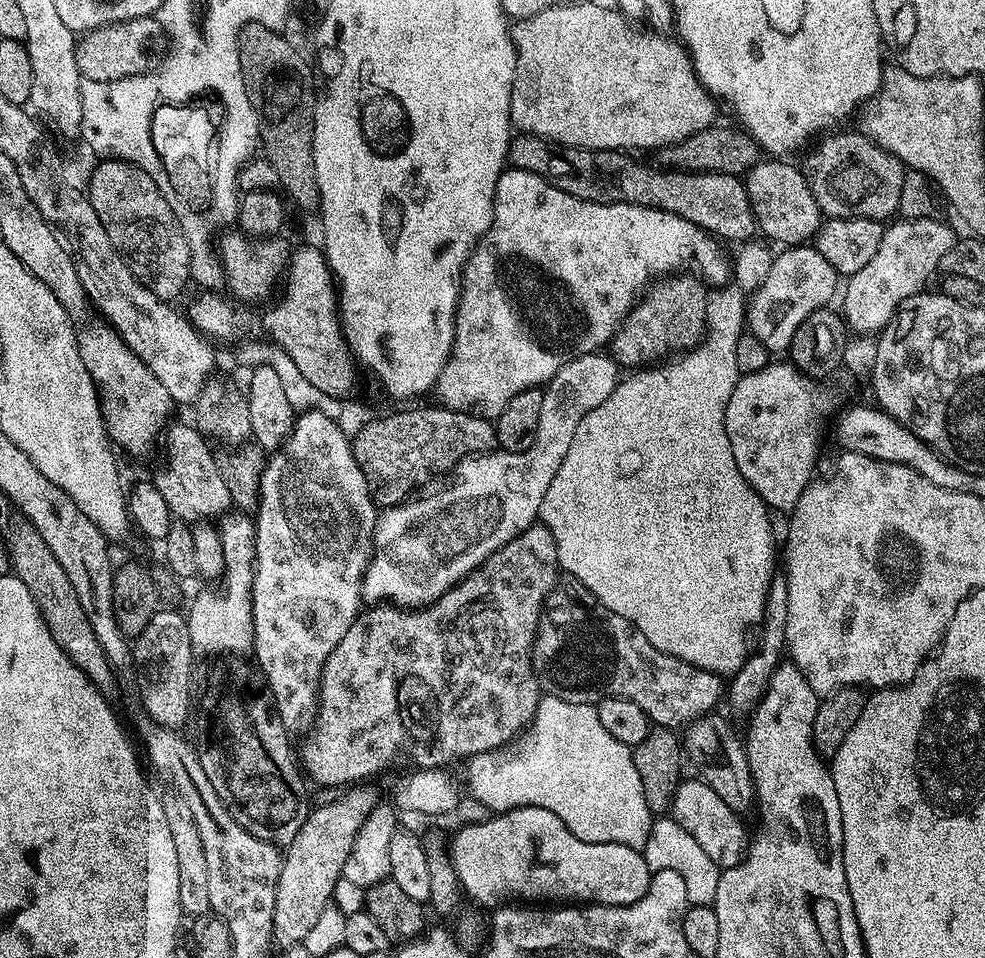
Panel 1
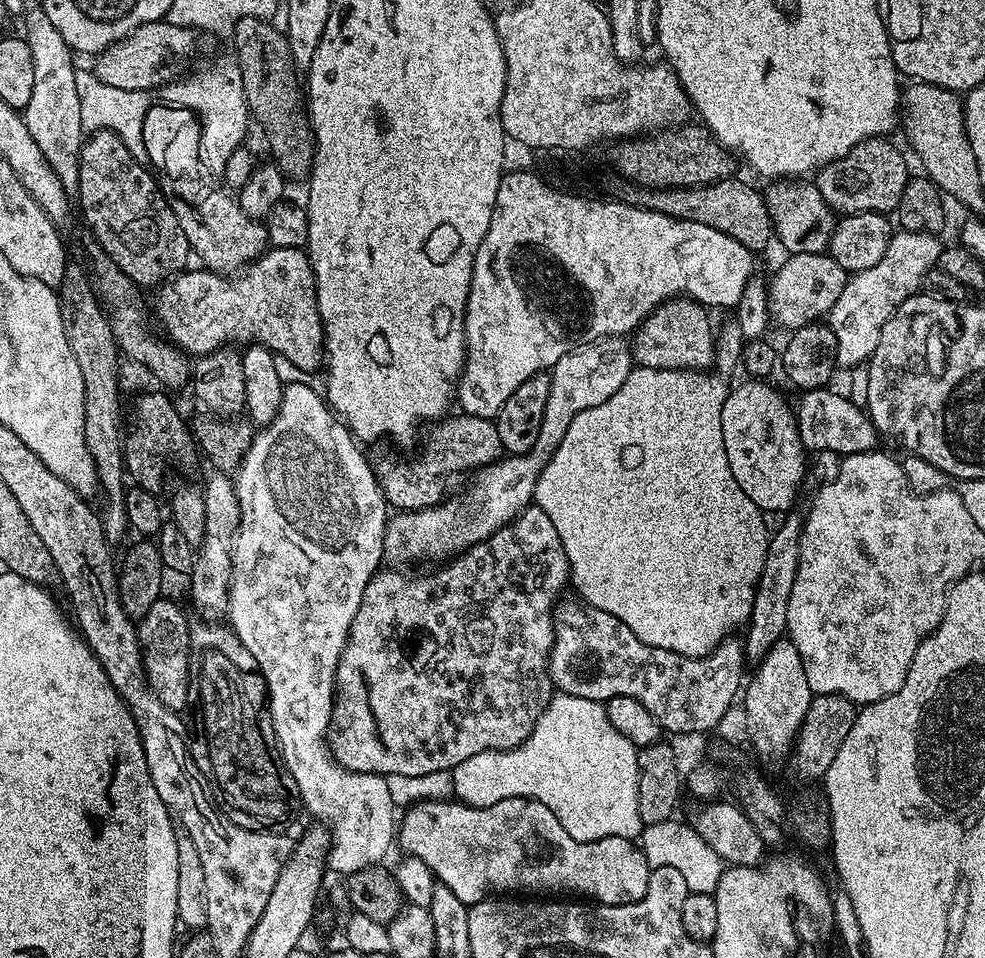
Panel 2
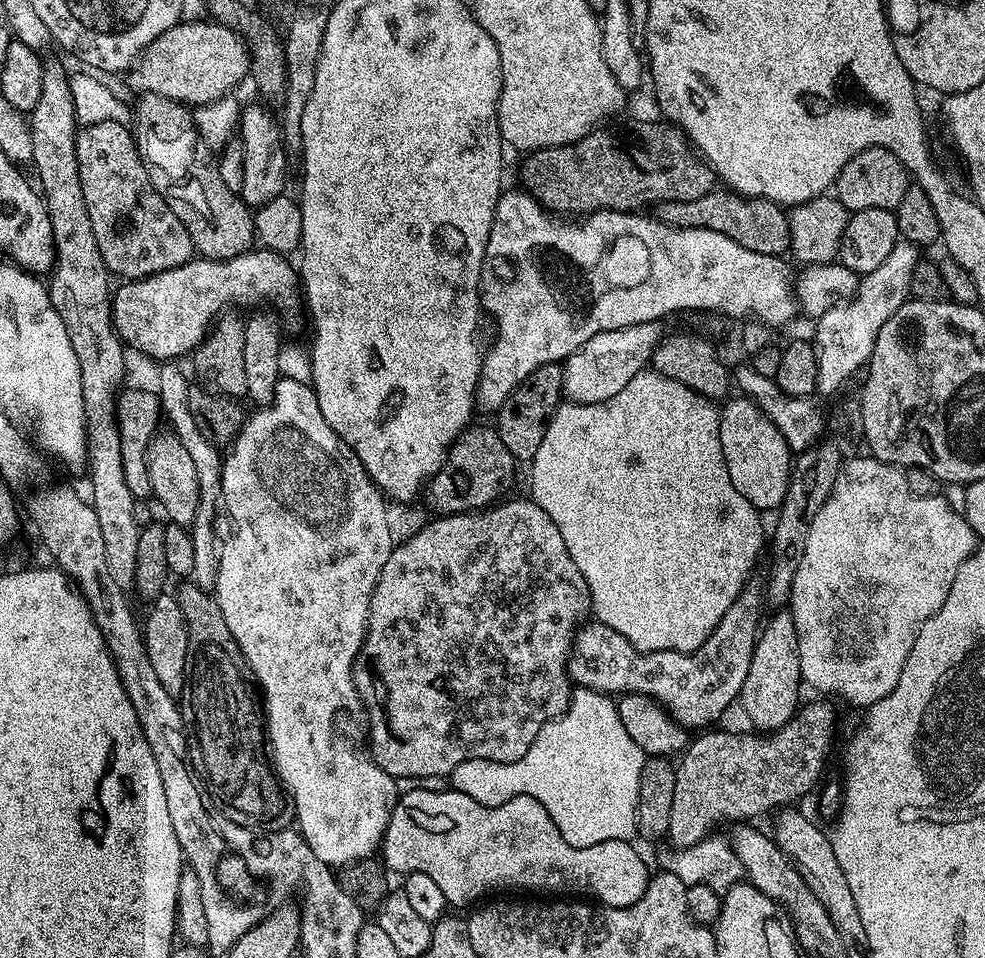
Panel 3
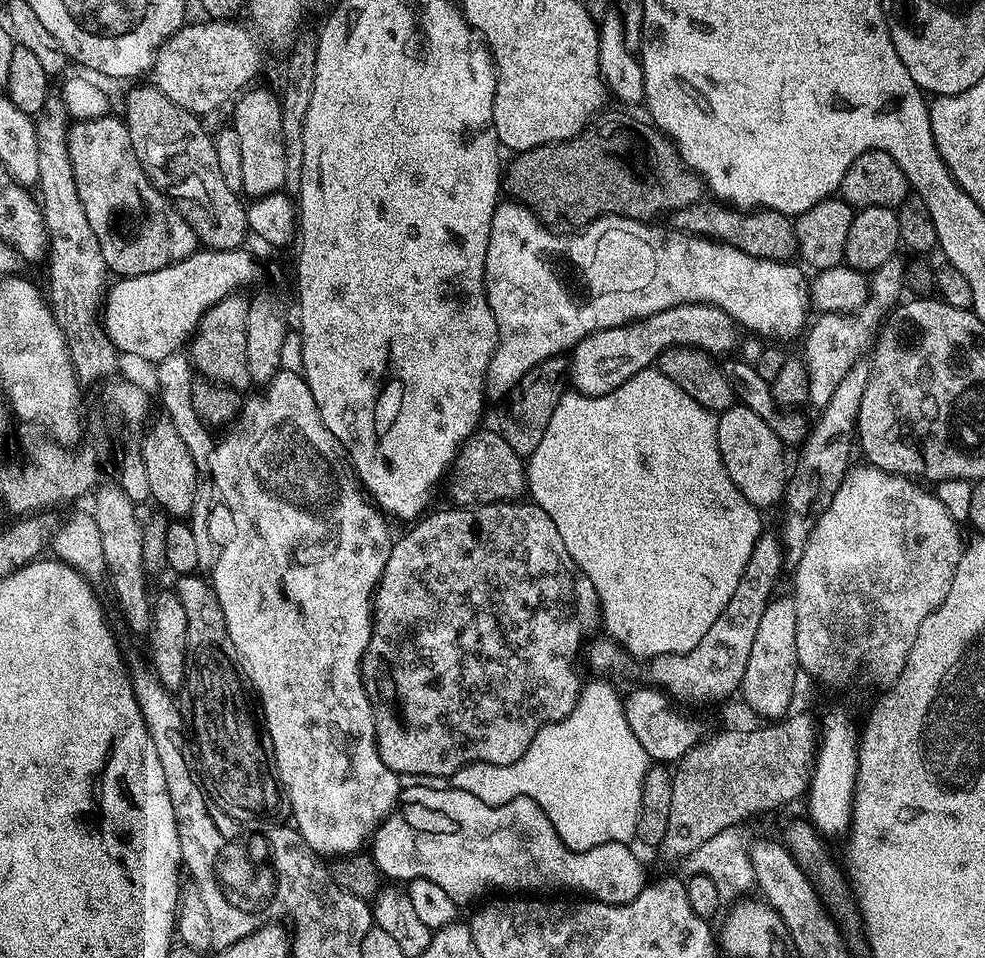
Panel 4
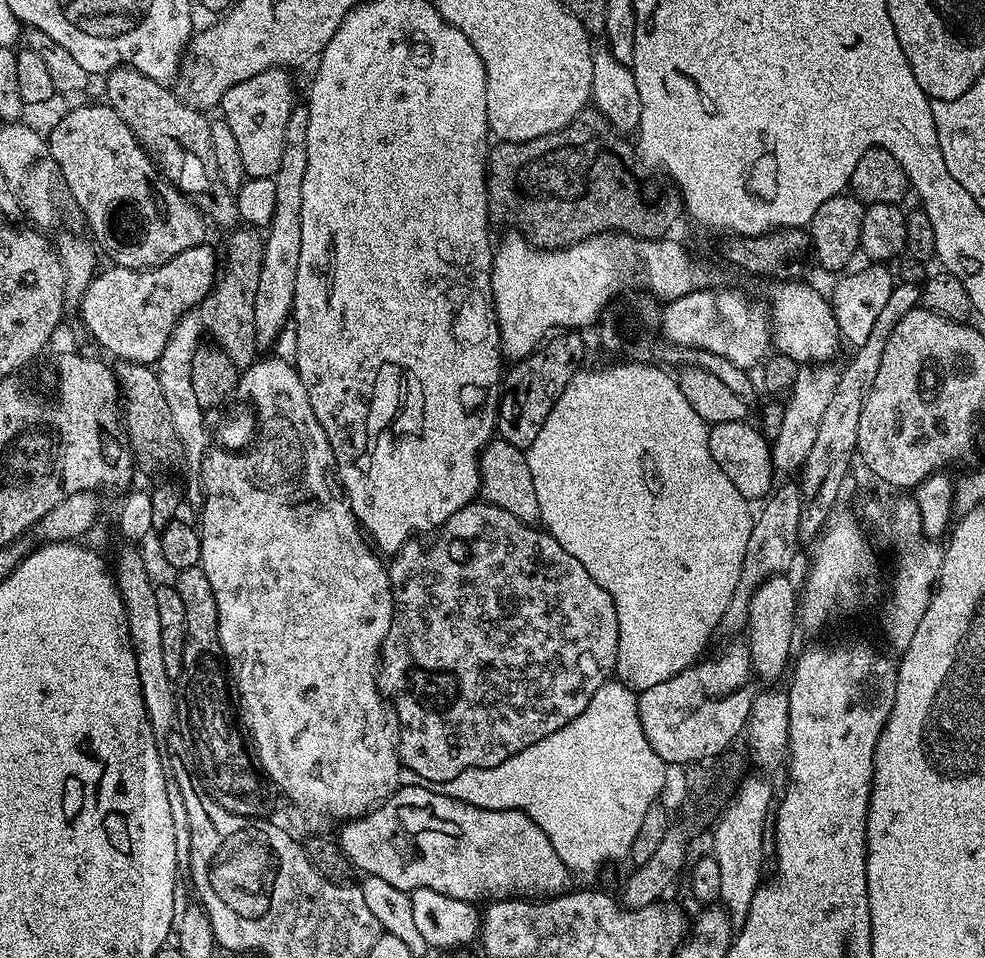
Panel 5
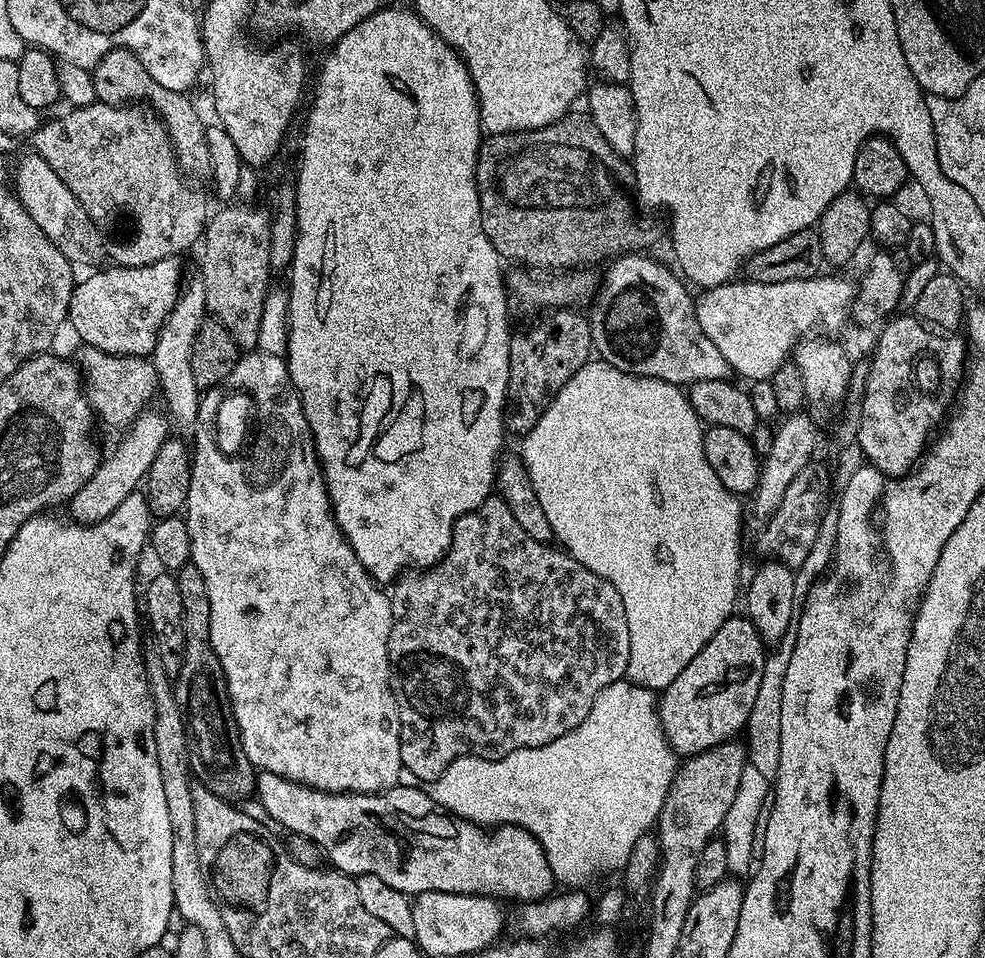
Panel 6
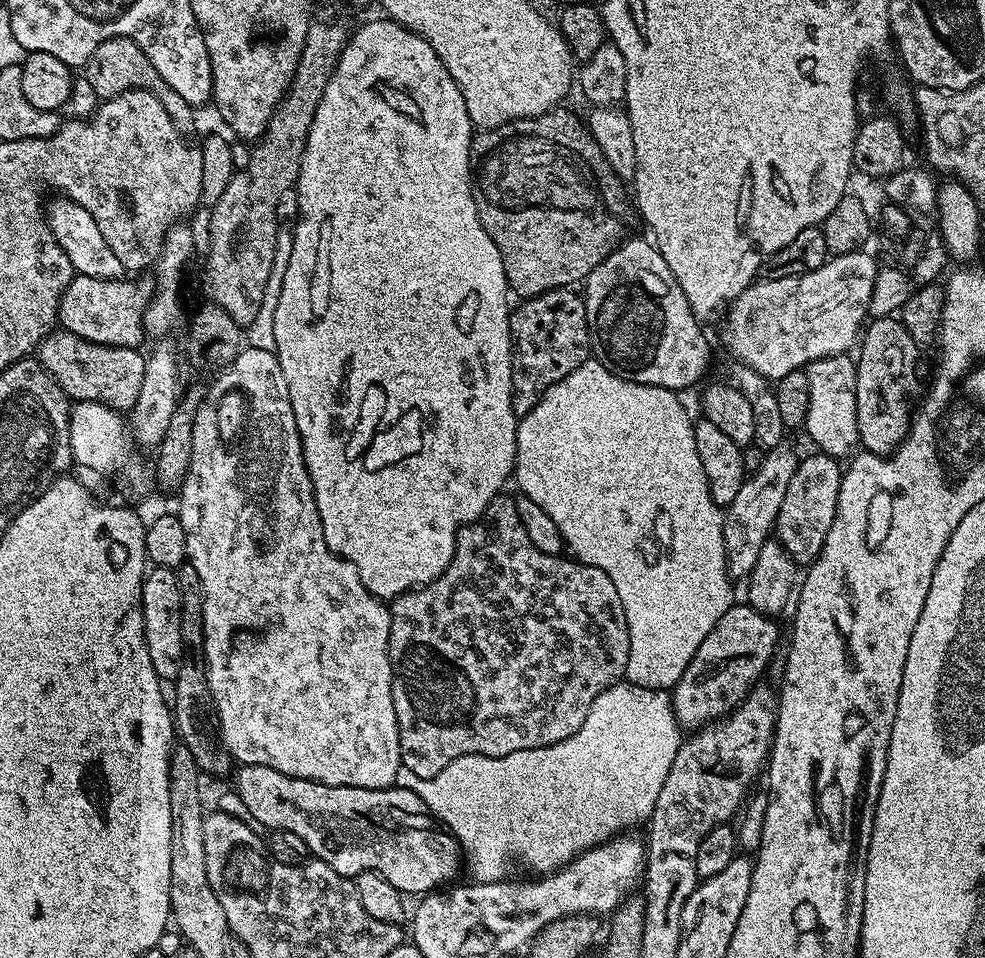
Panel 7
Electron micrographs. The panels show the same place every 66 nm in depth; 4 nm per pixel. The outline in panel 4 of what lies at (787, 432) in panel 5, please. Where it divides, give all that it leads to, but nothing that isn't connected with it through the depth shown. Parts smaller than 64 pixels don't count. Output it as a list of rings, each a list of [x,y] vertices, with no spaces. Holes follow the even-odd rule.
[[[822,314],[818,318],[816,325],[814,322],[803,337],[805,340],[802,359],[804,367],[808,370],[807,403],[813,404],[814,409],[821,410],[833,397],[838,382],[842,381],[856,360],[865,355],[864,343],[868,340],[868,320],[864,314],[855,318],[848,314]]]

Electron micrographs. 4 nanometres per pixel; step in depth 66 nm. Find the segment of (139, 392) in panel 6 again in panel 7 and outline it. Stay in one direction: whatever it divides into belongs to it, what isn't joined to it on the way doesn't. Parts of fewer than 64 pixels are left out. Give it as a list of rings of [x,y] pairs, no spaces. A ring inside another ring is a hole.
[[[53,330],[40,344],[38,359],[40,365],[56,381],[56,384],[64,392],[64,395],[68,397],[69,401],[91,399],[95,403],[102,403],[112,409],[130,410],[138,399],[138,390],[141,389],[146,356],[143,351],[134,348],[95,344],[86,338],[78,338],[72,332]]]

